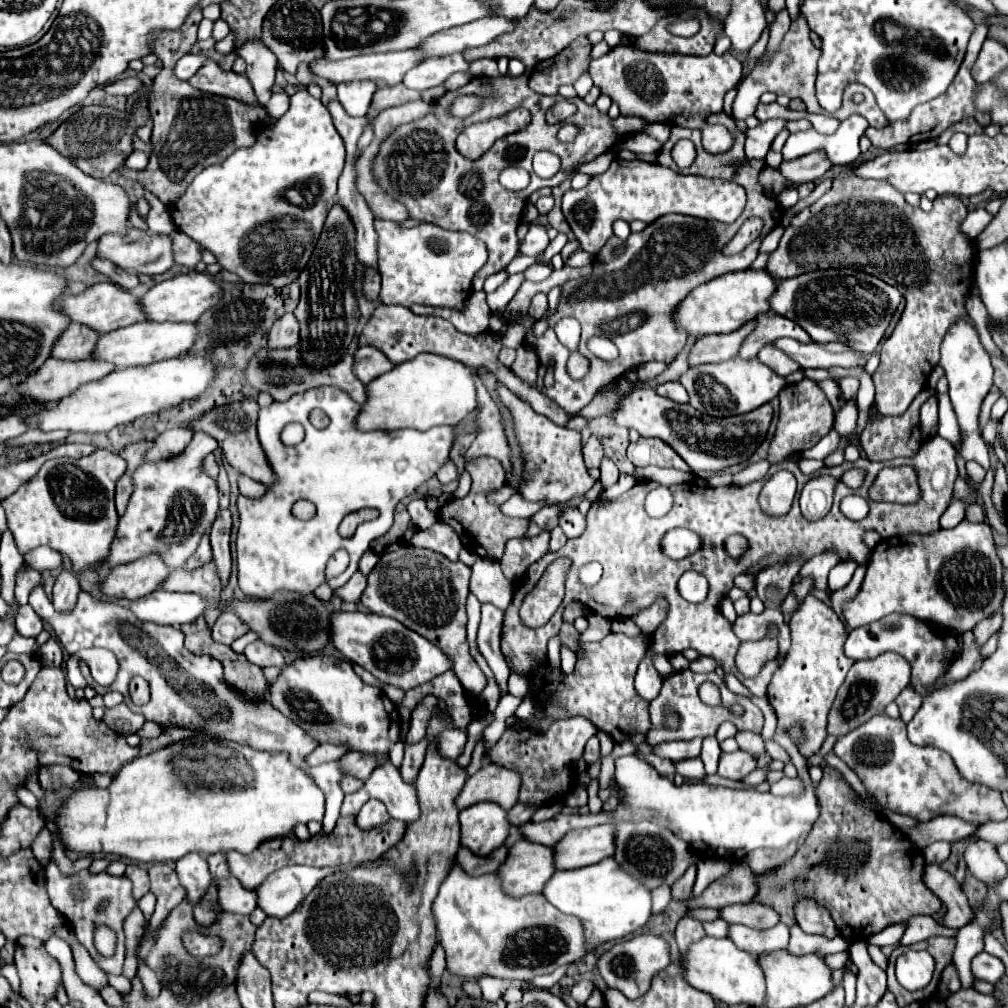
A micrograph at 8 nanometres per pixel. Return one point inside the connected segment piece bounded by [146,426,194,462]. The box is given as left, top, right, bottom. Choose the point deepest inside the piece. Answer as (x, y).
(171, 443)

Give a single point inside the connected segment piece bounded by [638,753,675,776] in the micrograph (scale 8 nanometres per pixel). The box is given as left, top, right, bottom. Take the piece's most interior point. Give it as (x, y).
(665, 767)

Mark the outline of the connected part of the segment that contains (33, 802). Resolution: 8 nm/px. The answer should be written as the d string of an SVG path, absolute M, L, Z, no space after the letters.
M18 788L16 794L18 794L18 798L20 798L20 802L22 802L24 806L28 806L28 808L32 808L32 810L38 810L38 800L36 800L36 796L34 796L28 788Z

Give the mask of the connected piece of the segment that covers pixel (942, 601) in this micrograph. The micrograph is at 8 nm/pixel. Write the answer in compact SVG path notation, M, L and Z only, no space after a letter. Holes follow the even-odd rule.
M962 520L956 528L940 530L930 536L912 534L912 536L882 540L872 550L872 556L868 560L868 570L866 570L866 576L858 596L844 610L846 629L853 630L866 626L876 620L882 620L884 616L888 616L892 612L898 612L898 614L908 614L908 616L914 616L920 620L940 622L944 628L964 634L964 632L968 632L968 626L976 626L980 620L996 614L1002 608L1002 600L1004 600L1002 574L1004 574L1004 568L996 554L992 528L986 522L974 524L974 522ZM940 534L942 534L942 538L944 538L944 534L948 538L948 550L942 550L942 554L940 554L940 546L932 548L932 538L934 536L940 538Z

